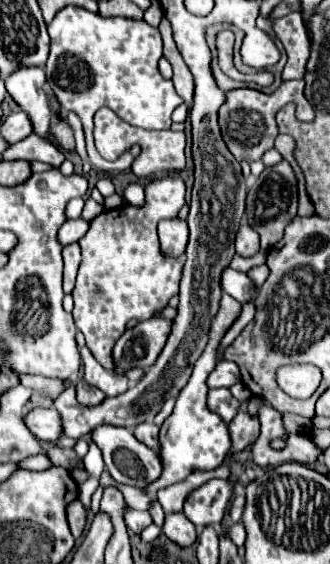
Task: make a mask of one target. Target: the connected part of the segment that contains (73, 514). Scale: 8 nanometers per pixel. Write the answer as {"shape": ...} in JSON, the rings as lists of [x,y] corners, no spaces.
{"shape":[[[74,500],[74,504],[70,504],[66,514],[68,514],[68,524],[70,524],[70,530],[72,530],[72,536],[80,538],[82,532],[84,532],[84,526],[86,526],[86,510],[84,510],[82,502]]]}

